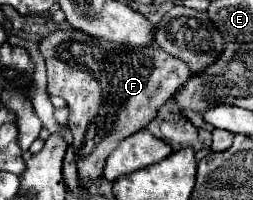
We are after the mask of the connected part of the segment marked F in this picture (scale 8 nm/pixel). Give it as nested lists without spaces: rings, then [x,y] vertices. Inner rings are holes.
[[[56,29],[38,45],[48,69],[48,93],[64,97],[70,107],[68,127],[74,135],[74,153],[80,183],[104,171],[108,155],[118,143],[144,129],[158,109],[190,77],[190,65],[166,55],[160,47],[112,43],[78,29]]]

